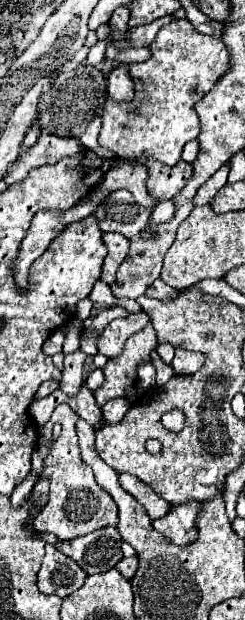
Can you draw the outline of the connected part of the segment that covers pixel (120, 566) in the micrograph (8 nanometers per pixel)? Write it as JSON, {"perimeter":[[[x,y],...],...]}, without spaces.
{"perimeter":[[[135,555],[129,557],[129,559],[119,561],[119,563],[115,565],[115,569],[117,569],[125,579],[131,579],[131,577],[135,575],[135,571],[137,571],[137,559],[135,559]]]}

